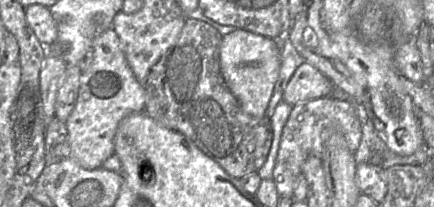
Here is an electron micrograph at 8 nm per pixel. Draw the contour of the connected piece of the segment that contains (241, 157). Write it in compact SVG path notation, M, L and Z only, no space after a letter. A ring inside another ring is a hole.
M187 18L176 42L148 74L144 84L144 111L157 123L186 137L231 177L241 179L251 173L258 173L264 165L272 143L272 126L270 118L266 115L254 117L245 113L226 86L219 60L222 38L223 36L212 26Z

